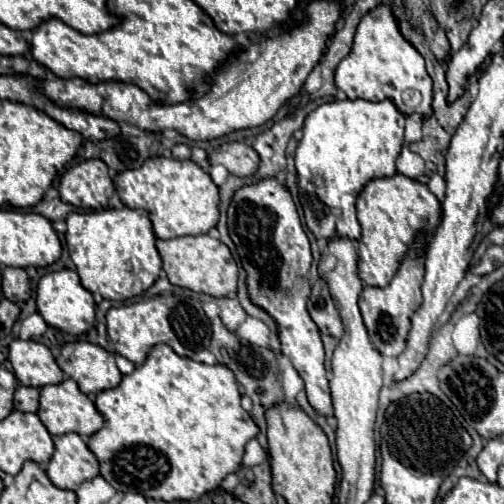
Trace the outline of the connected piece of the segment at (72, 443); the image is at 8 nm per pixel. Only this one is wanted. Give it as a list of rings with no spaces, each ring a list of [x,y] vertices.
[[[71,432],[53,436],[55,452],[47,464],[47,476],[51,482],[65,490],[77,490],[81,482],[99,474],[99,464],[93,452],[89,452],[85,440]]]

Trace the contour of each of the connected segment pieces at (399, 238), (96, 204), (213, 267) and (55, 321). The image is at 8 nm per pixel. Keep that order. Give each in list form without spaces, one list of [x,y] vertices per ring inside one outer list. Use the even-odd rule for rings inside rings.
[[[403,174],[389,178],[375,178],[365,184],[357,198],[357,220],[361,224],[359,246],[359,278],[367,286],[383,288],[395,276],[399,262],[411,248],[413,238],[425,230],[433,236],[441,218],[441,204],[435,194],[421,182]]]
[[[83,160],[71,166],[59,180],[61,200],[83,210],[105,208],[113,192],[115,186],[103,160]]]
[[[207,234],[199,236],[181,236],[171,240],[157,240],[157,250],[163,260],[163,270],[171,284],[189,288],[193,292],[203,292],[215,298],[227,296],[237,290],[237,264],[231,258],[229,248]]]
[[[63,268],[59,272],[45,274],[37,284],[37,312],[45,318],[45,322],[53,328],[59,328],[69,334],[85,334],[95,324],[95,302],[89,290],[85,290],[79,282],[79,274],[75,270]]]

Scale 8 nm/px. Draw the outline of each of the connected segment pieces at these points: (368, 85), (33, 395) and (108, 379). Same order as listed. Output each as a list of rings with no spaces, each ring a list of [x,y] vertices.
[[[379,4],[371,12],[373,13],[368,13],[361,19],[356,29],[351,52],[339,62],[339,66],[335,70],[335,84],[337,84],[337,88],[343,90],[347,94],[347,98],[363,98],[363,100],[379,102],[379,100],[385,100],[389,96],[403,114],[421,112],[423,116],[429,116],[429,112],[431,112],[431,86],[433,84],[431,84],[431,78],[429,78],[429,74],[425,70],[423,56],[401,34],[399,18],[395,16],[391,4]]]
[[[17,386],[13,402],[19,412],[35,412],[39,408],[39,390],[31,386]]]
[[[91,342],[65,344],[57,356],[57,364],[79,384],[79,390],[85,394],[97,394],[101,390],[115,388],[121,382],[115,356]]]

